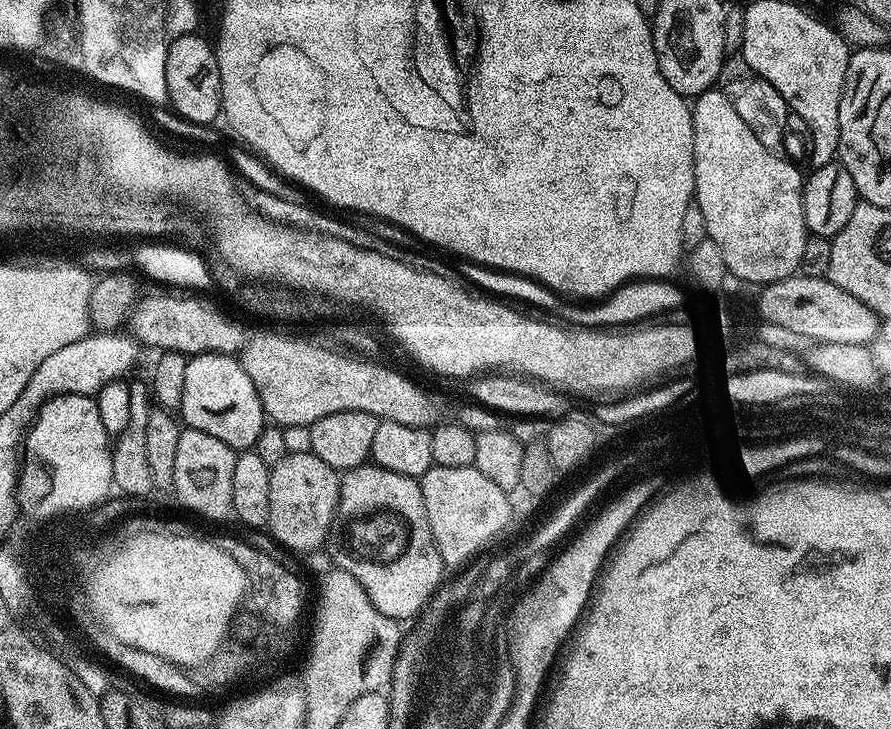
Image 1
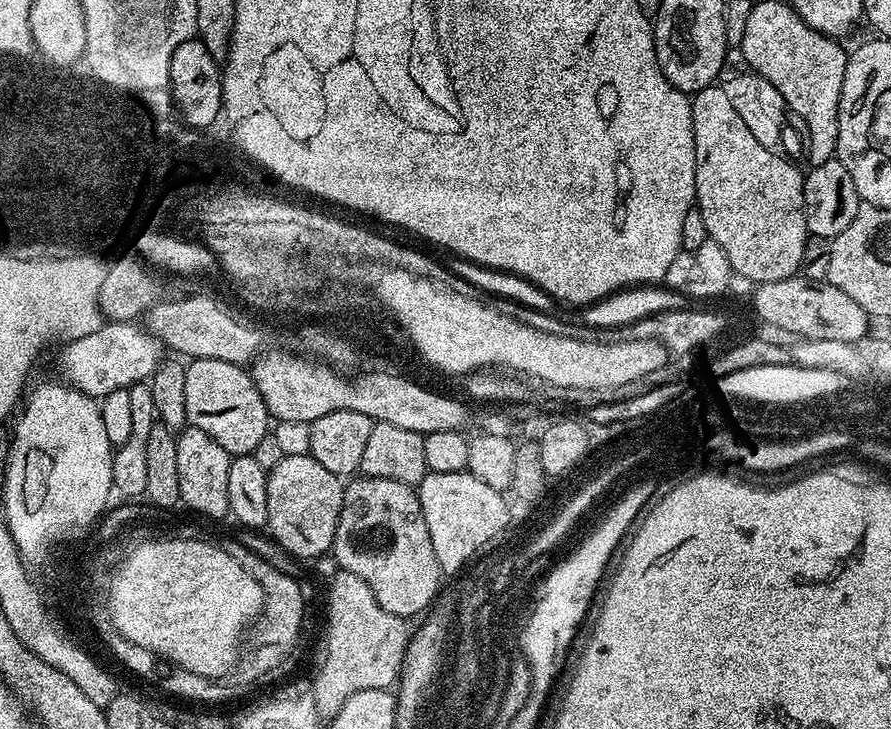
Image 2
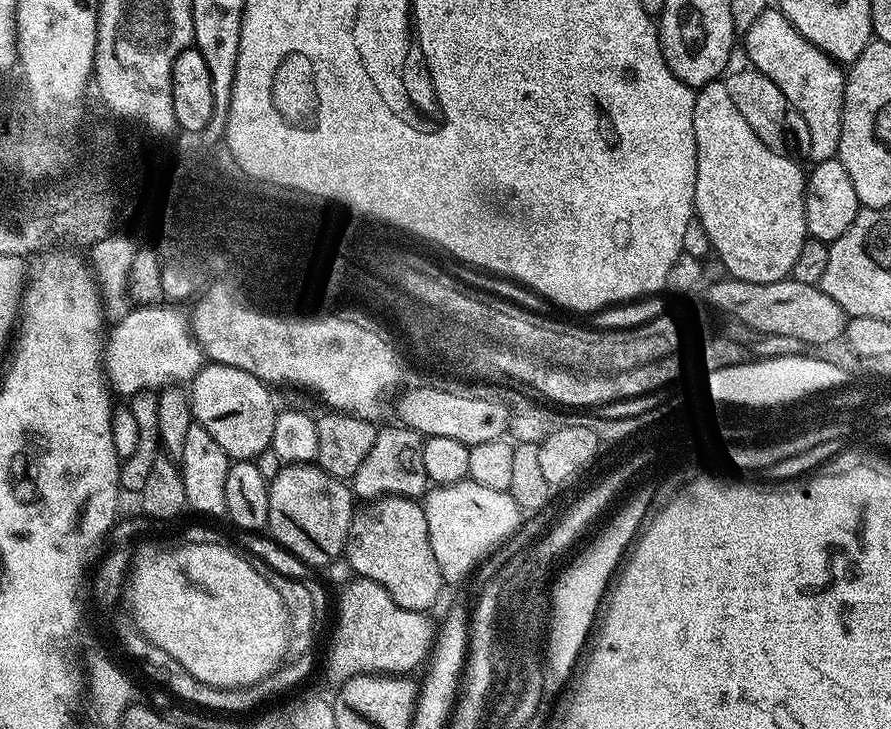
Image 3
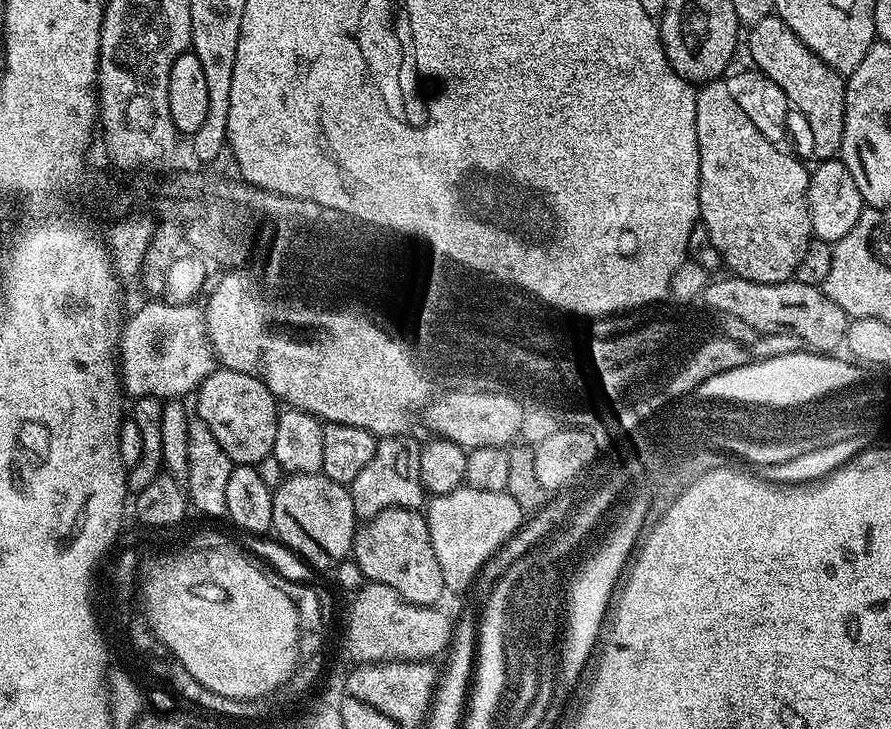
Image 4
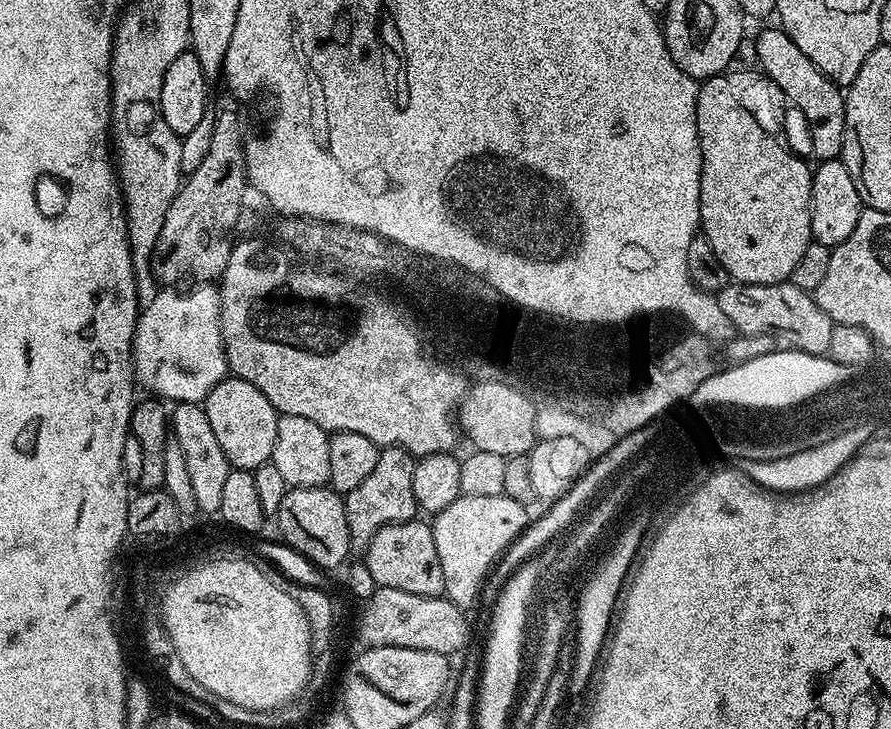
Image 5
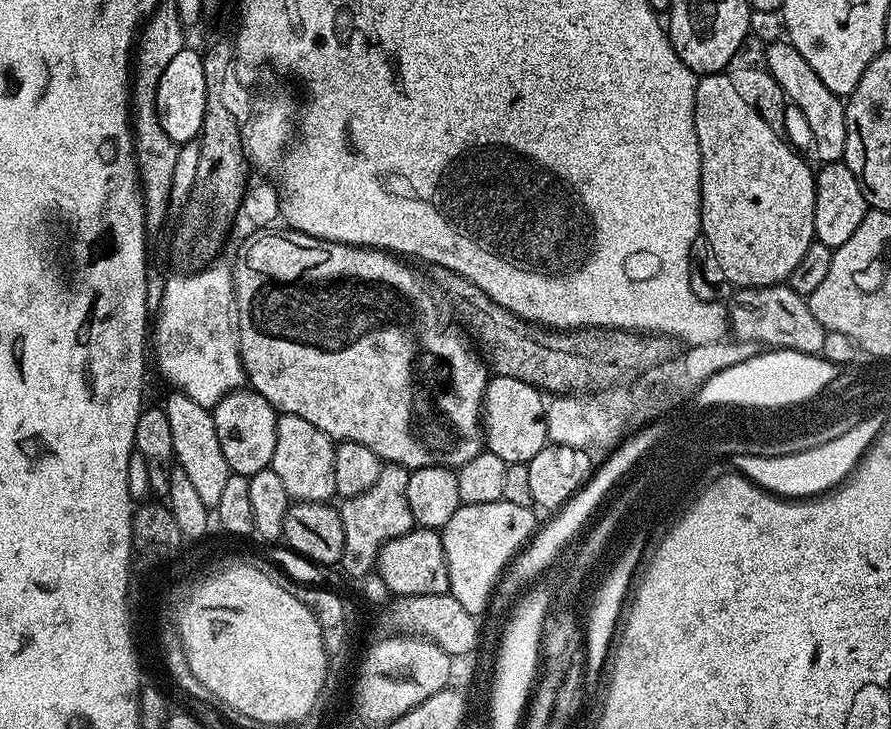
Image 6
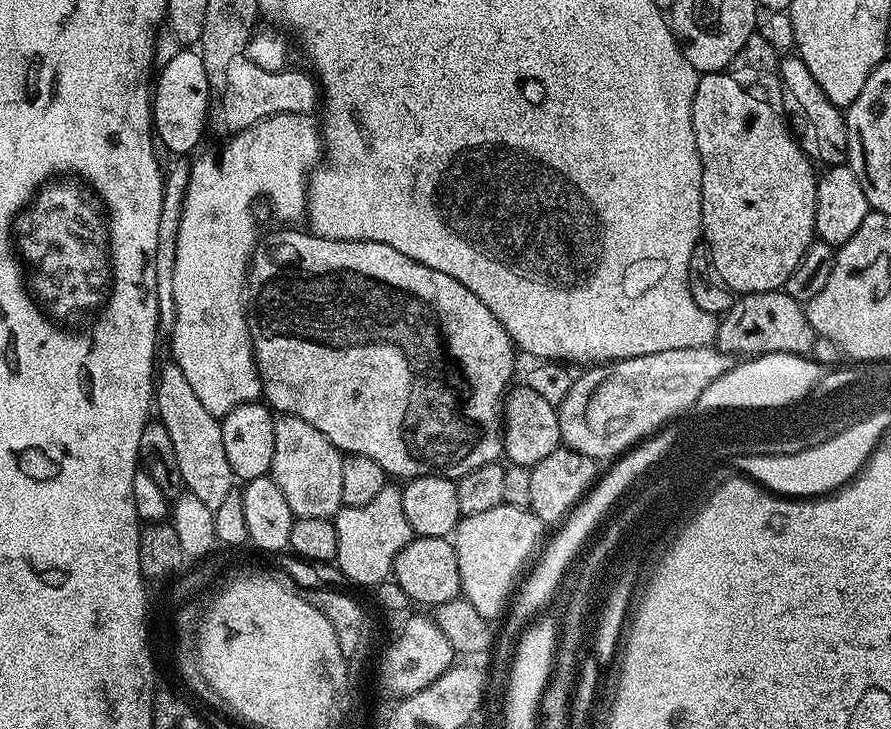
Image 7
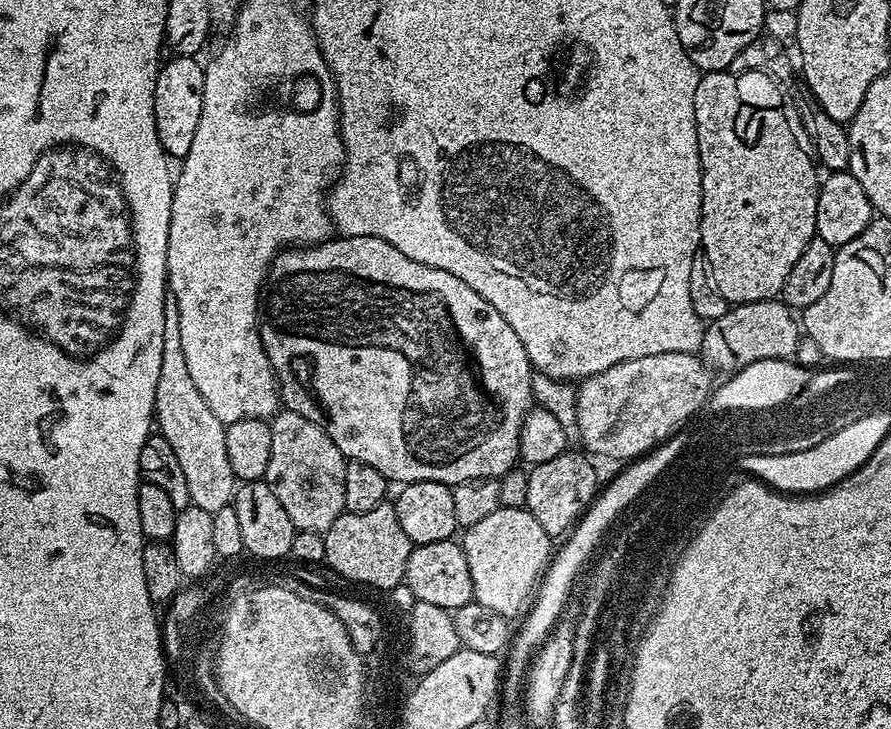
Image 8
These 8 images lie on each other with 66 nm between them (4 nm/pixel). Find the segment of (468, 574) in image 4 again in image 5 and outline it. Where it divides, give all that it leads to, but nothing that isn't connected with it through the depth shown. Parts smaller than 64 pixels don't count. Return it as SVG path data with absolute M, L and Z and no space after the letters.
M461 495L446 510L435 513L431 521L438 562L442 562L443 595L468 610L482 592L482 585L493 564L529 525L529 509L509 496L474 498Z

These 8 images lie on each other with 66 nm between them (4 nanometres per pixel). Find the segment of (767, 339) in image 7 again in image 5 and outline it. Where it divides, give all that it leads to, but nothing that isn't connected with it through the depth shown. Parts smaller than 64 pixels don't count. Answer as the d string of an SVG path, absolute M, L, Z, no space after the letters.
M729 282L715 293L714 302L720 312L730 318L737 333L746 336L770 334L782 336L793 349L822 356L829 351L834 321L818 306L815 295L798 290L790 282L783 284L741 284Z

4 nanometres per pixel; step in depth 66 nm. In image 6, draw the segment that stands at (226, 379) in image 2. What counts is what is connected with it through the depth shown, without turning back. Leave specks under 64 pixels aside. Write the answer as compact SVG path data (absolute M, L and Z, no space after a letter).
M248 386L237 388L235 392L228 392L226 398L219 400L215 408L211 409L211 413L229 473L249 477L271 465L274 458L274 442L278 442L278 413L270 406L270 402L266 402L266 398L262 398L262 394L253 392Z

